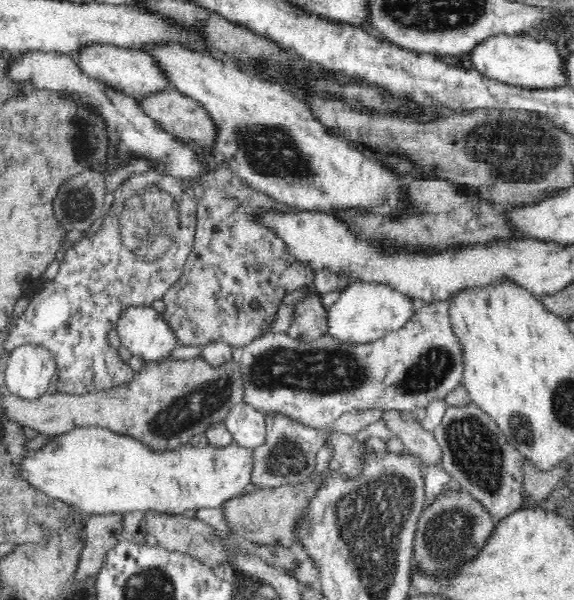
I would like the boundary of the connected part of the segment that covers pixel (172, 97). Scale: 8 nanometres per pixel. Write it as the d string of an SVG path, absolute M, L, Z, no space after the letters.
M172 86L157 89L154 93L143 95L137 100L143 112L157 121L163 130L183 139L187 144L194 142L197 145L212 149L216 128L208 112L196 101L183 96Z

